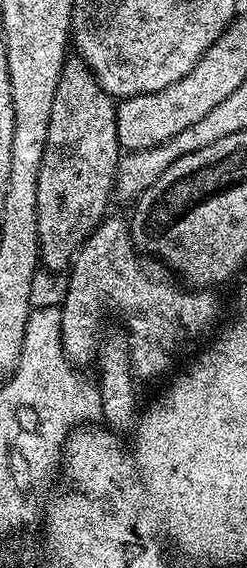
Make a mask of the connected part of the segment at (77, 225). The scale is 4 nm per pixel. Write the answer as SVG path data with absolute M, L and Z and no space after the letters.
M79 57L65 58L64 68L58 81L58 89L54 93L54 105L50 109L50 129L46 133L46 149L42 153L42 169L38 173L38 237L40 238L40 258L39 262L48 271L67 272L71 268L72 260L76 258L77 251L83 247L88 236L92 234L93 229L104 222L108 211L108 198L111 200L114 195L114 184L116 182L116 166L120 163L122 148L118 141L116 132L116 103L113 96L107 95L98 85L98 81L92 75L92 70Z

